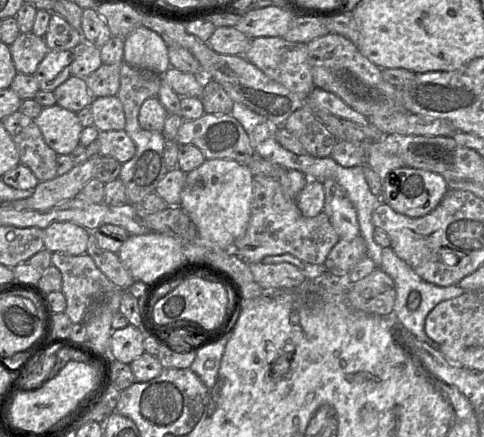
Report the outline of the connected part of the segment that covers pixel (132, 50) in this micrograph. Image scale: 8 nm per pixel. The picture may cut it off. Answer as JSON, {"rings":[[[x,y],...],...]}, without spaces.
{"rings":[[[140,25],[124,38],[123,61],[134,68],[164,74],[170,67],[168,46],[155,31]]]}

